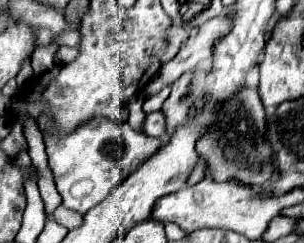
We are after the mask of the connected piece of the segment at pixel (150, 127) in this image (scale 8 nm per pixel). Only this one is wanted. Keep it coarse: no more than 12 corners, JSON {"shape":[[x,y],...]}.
{"shape":[[161,111],[145,117],[141,131],[149,137],[165,135]]}

